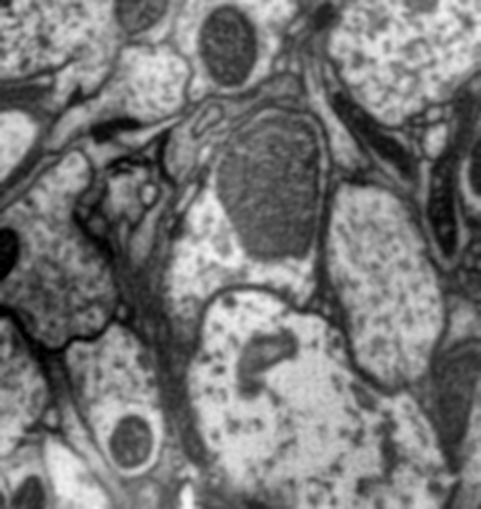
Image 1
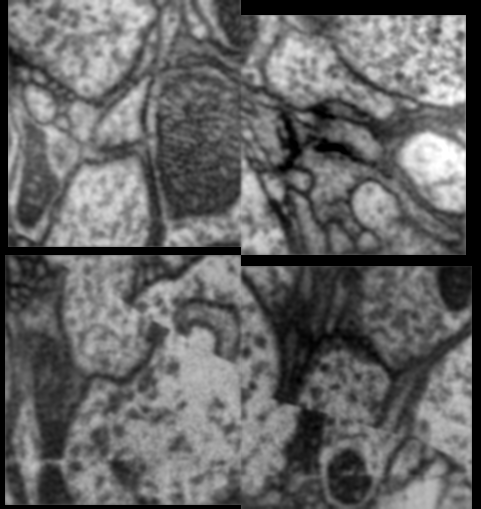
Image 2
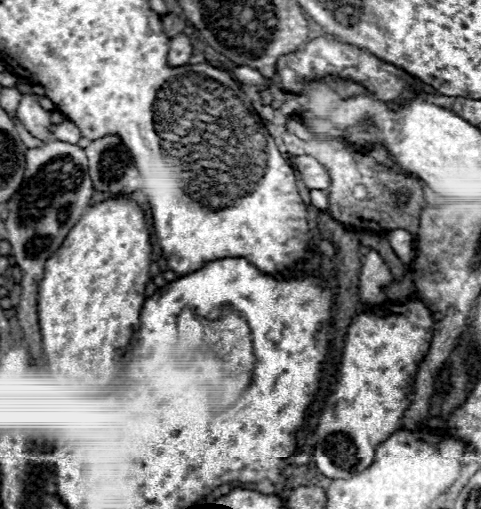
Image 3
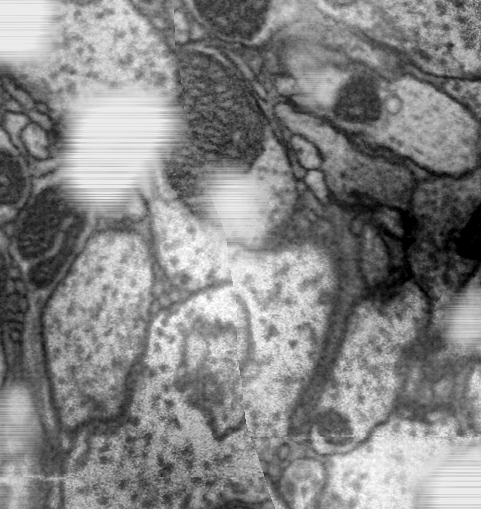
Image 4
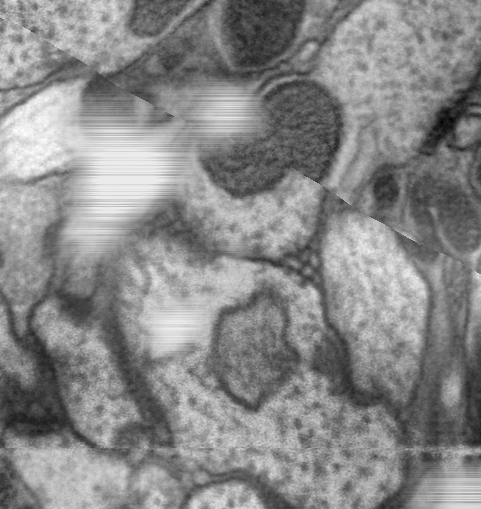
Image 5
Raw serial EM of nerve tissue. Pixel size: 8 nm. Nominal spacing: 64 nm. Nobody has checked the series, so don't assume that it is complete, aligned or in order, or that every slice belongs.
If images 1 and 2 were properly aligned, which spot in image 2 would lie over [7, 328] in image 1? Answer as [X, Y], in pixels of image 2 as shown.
[444, 351]

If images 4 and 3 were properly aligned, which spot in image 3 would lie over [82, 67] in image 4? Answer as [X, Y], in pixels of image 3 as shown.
[77, 47]

